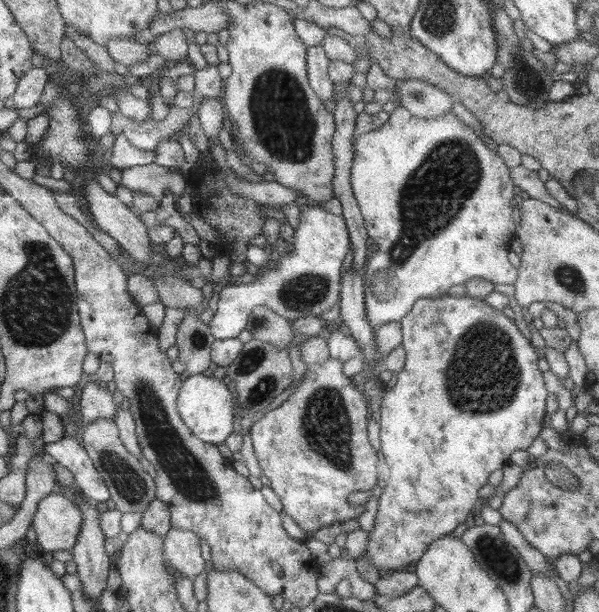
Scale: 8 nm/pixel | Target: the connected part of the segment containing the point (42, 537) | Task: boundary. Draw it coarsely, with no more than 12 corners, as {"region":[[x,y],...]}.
{"region":[[53,492],[32,523],[42,550],[70,550],[82,512]]}

